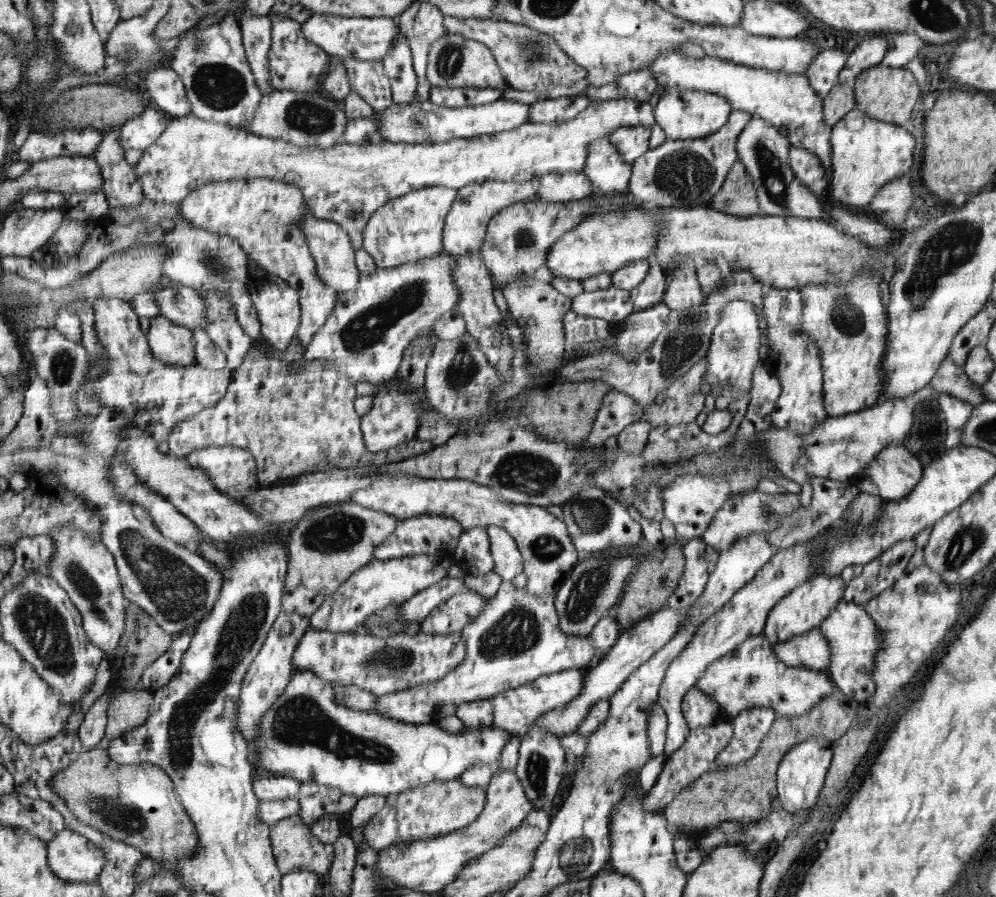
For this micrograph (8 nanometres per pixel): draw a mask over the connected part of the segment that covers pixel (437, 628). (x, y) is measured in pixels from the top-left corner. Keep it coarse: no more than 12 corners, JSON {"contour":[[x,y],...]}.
{"contour":[[463,589],[420,622],[421,632],[460,633],[488,598]]}

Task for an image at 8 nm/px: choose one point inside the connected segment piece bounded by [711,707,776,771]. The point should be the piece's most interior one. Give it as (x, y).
(751, 726)

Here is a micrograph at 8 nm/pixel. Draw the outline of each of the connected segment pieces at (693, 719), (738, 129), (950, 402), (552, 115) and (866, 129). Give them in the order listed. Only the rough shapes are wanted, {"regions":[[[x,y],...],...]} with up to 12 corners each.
{"regions":[[[696,686],[683,699],[691,728],[723,718],[720,705]],[[733,110],[699,139],[667,139],[632,163],[629,192],[668,208],[709,207],[753,117]],[[946,394],[938,400],[950,450],[961,445],[974,405]],[[546,98],[532,104],[531,122],[562,124],[586,110],[592,98]],[[857,106],[832,127],[828,197],[867,209],[914,136]]]}

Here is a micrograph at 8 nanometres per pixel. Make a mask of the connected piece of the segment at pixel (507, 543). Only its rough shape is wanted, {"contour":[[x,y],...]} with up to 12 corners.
{"contour":[[488,526],[502,581],[524,570],[518,542],[505,528]]}

